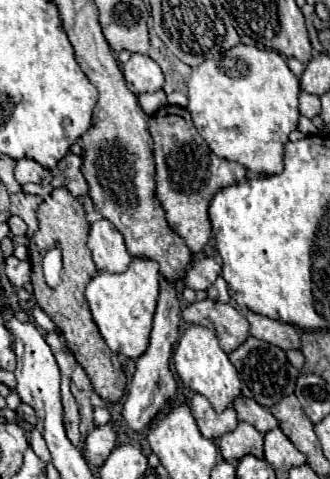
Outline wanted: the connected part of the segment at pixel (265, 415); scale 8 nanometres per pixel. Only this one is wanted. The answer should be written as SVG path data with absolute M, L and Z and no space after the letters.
M238 397L232 407L236 409L240 421L246 421L246 423L254 425L260 433L266 433L266 431L278 427L278 421L270 413L270 409L258 405L254 399L242 399L242 397Z

